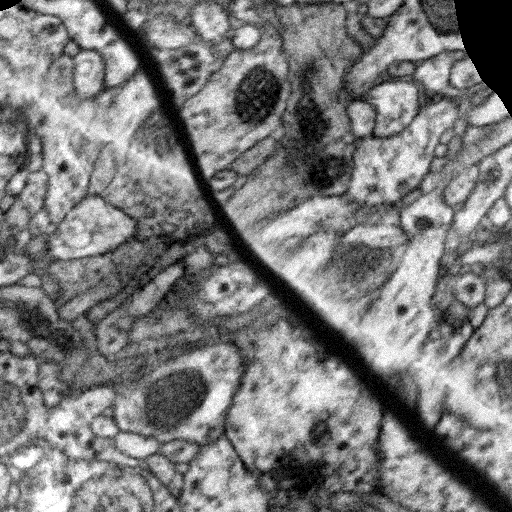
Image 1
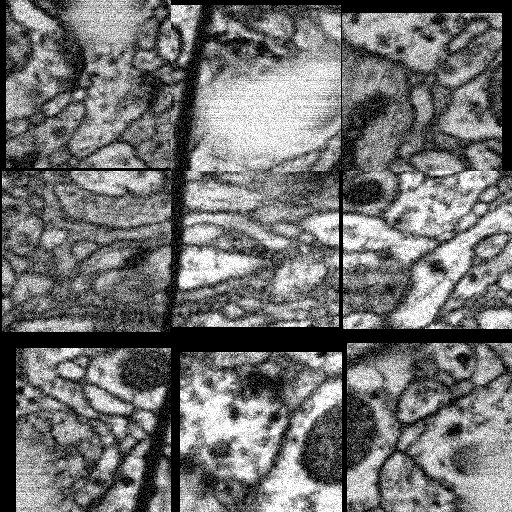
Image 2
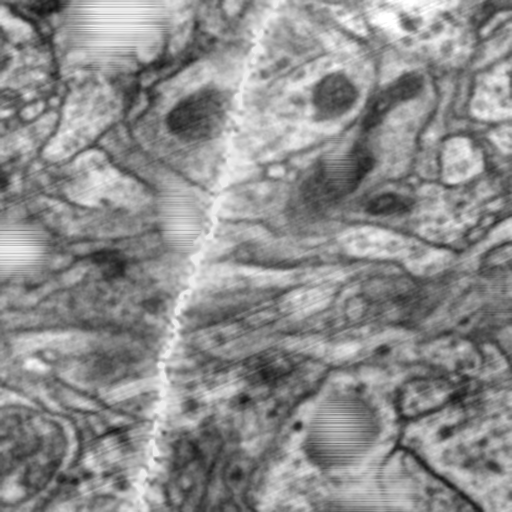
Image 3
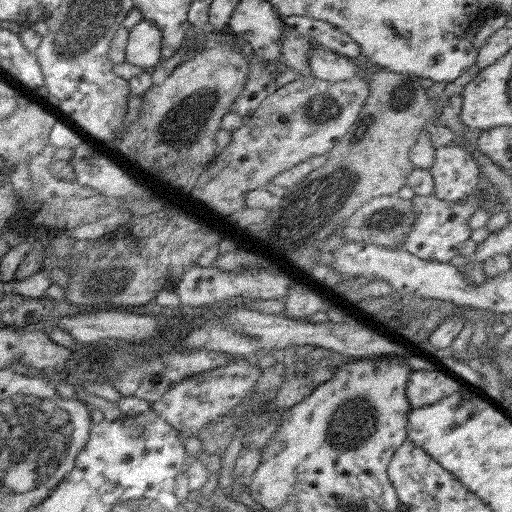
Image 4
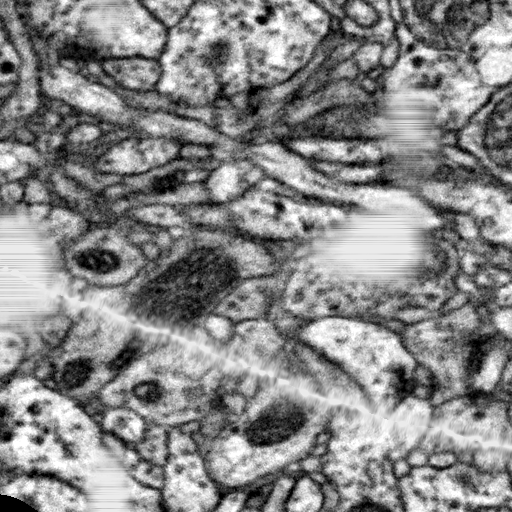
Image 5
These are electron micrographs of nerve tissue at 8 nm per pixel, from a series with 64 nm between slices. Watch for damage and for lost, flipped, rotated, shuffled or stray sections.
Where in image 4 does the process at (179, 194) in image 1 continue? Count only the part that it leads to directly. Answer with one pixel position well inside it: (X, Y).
(174, 136)

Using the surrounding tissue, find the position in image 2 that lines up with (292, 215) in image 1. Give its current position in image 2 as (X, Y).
(308, 215)

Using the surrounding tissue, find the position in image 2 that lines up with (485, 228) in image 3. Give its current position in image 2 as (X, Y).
(476, 218)

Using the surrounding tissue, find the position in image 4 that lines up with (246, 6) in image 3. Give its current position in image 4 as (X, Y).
(237, 6)

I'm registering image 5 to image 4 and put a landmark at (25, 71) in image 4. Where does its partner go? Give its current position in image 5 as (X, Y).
(419, 510)

